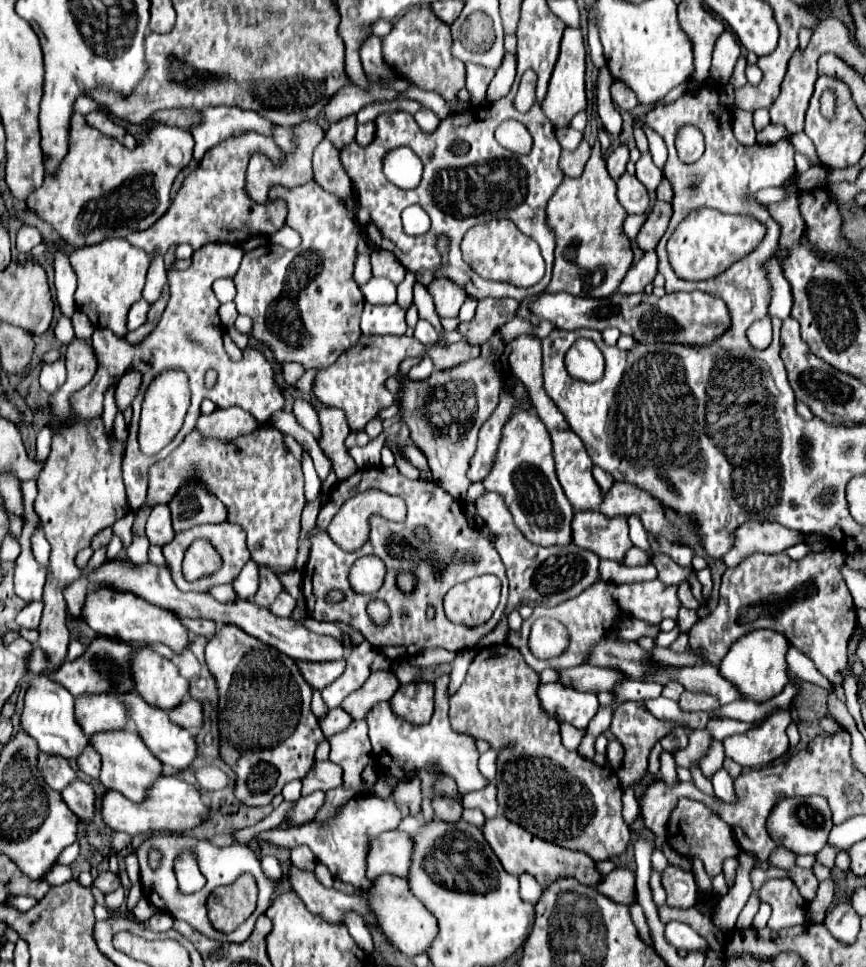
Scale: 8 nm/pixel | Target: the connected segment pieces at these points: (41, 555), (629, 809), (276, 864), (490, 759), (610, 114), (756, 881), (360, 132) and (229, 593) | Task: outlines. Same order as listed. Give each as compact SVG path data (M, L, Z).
M39 526L39 530L31 536L31 544L33 544L33 554L35 554L35 560L39 564L45 564L45 568L49 566L49 542L43 534L43 528Z
M623 786L623 818L627 824L631 824L637 818L639 802L635 798L635 792L631 786Z
M266 856L261 859L261 866L263 868L263 871L269 878L276 880L283 875L283 865L282 862L279 861L274 856Z
M489 750L489 752L481 754L481 758L479 758L479 770L481 770L481 774L487 780L493 780L495 774L497 774L497 760L495 760L495 756L497 756L497 752Z
M603 68L603 74L599 78L599 88L597 88L597 112L609 134L621 134L623 118L611 102L611 96L609 96L611 82L613 82L613 76L609 76L607 68Z
M753 868L753 870L751 870L751 884L753 884L753 890L757 892L759 886L761 886L761 882L765 882L765 880L769 880L769 878L787 878L787 874L785 874L783 870L779 870L779 868L775 868L775 870Z
M367 122L367 124L357 124L357 134L355 134L355 140L357 144L365 146L365 144L371 144L375 138L375 124L373 122Z
M231 584L213 586L213 588L209 588L207 594L213 596L215 600L219 600L219 602L233 602L233 600L237 600L237 594L235 594L235 590L231 588Z

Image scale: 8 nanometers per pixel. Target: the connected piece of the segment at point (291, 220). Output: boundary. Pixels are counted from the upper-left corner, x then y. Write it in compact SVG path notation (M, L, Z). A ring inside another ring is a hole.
M309 182L295 188L273 186L269 190L267 202L285 200L287 204L287 224L297 230L303 238L301 246L295 250L287 250L277 244L265 244L255 248L243 256L243 262L233 276L237 296L237 312L245 314L253 320L253 334L257 340L265 342L279 362L301 362L305 370L311 368L325 368L331 366L341 352L349 346L355 346L361 332L353 332L349 328L359 328L361 312L365 306L363 294L353 280L353 266L357 256L357 242L359 242L359 228L357 220L347 212L345 206L337 204L329 192L321 190L317 182Z

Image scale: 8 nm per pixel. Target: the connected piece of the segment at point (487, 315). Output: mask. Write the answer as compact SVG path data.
M479 300L475 318L471 322L461 322L457 332L465 336L469 346L481 346L483 340L489 340L491 334L501 328L501 322L515 318L517 308L519 304L515 300Z

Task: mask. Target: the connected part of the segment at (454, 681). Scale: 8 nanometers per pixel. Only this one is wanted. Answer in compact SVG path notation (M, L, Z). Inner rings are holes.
M465 649L456 654L452 662L452 670L449 675L450 682L448 686L448 694L452 696L457 692L465 680L468 668L476 655L474 649Z

